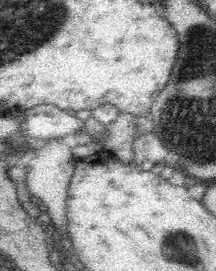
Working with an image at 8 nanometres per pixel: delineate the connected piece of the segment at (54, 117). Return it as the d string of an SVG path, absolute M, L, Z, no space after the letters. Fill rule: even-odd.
M38 105L23 109L23 117L25 122L21 125L21 133L45 141L74 134L82 128L88 131L74 113L53 105Z

